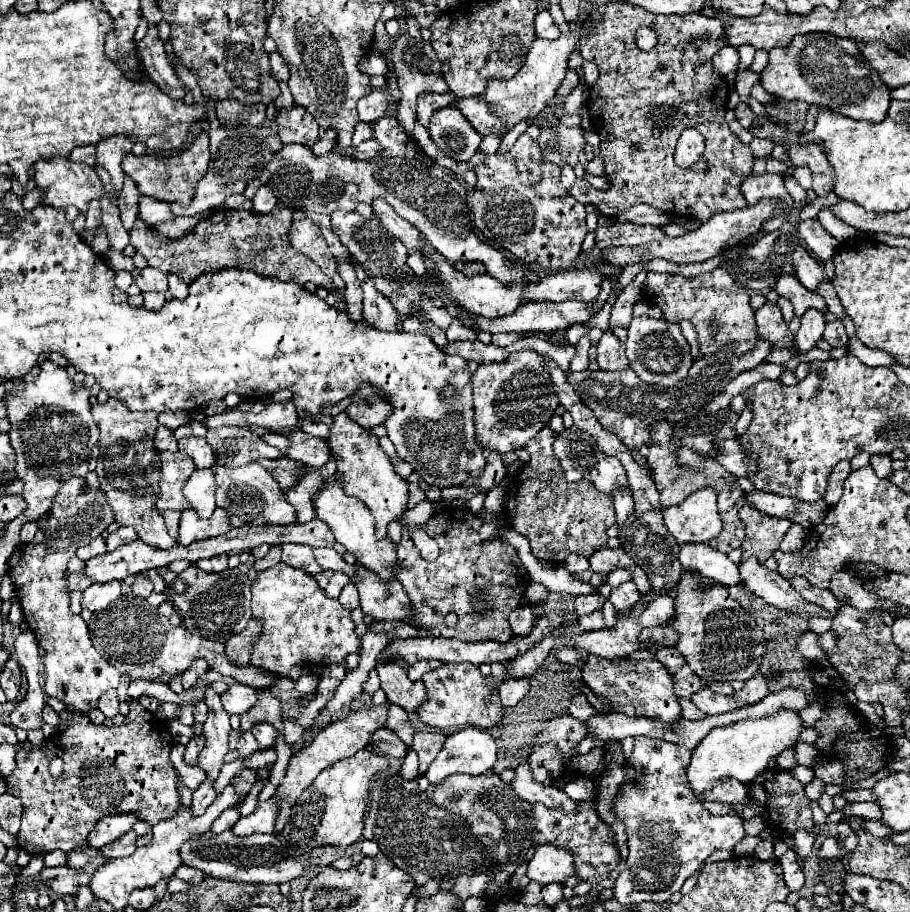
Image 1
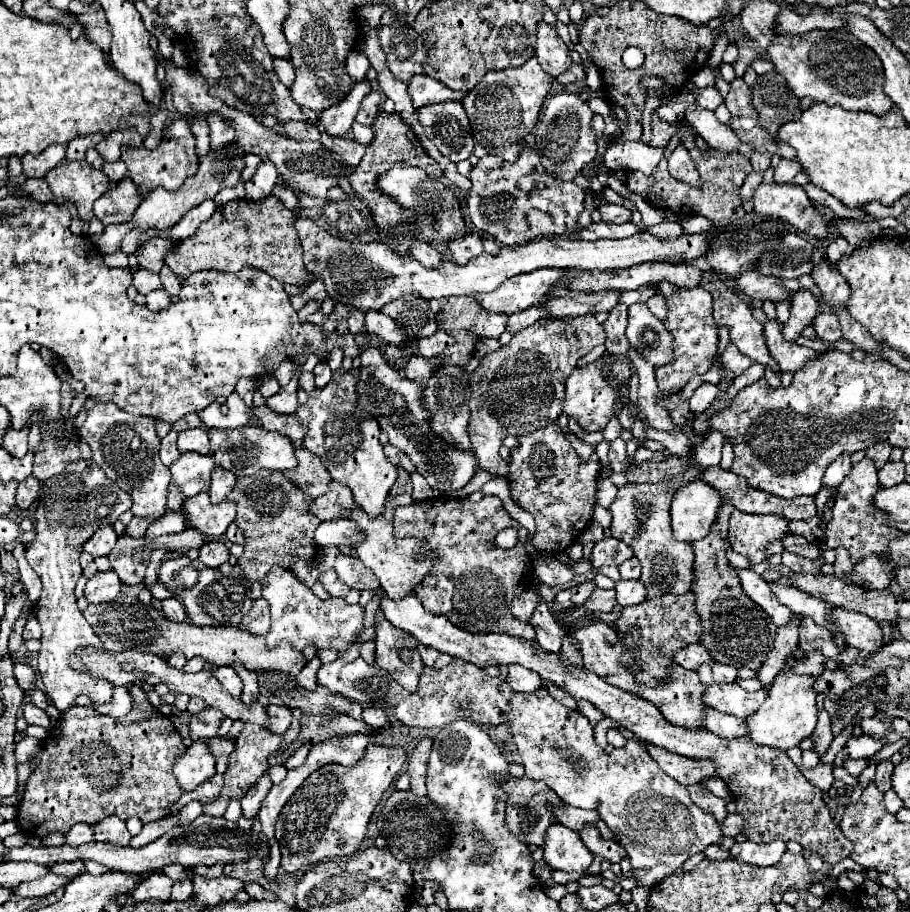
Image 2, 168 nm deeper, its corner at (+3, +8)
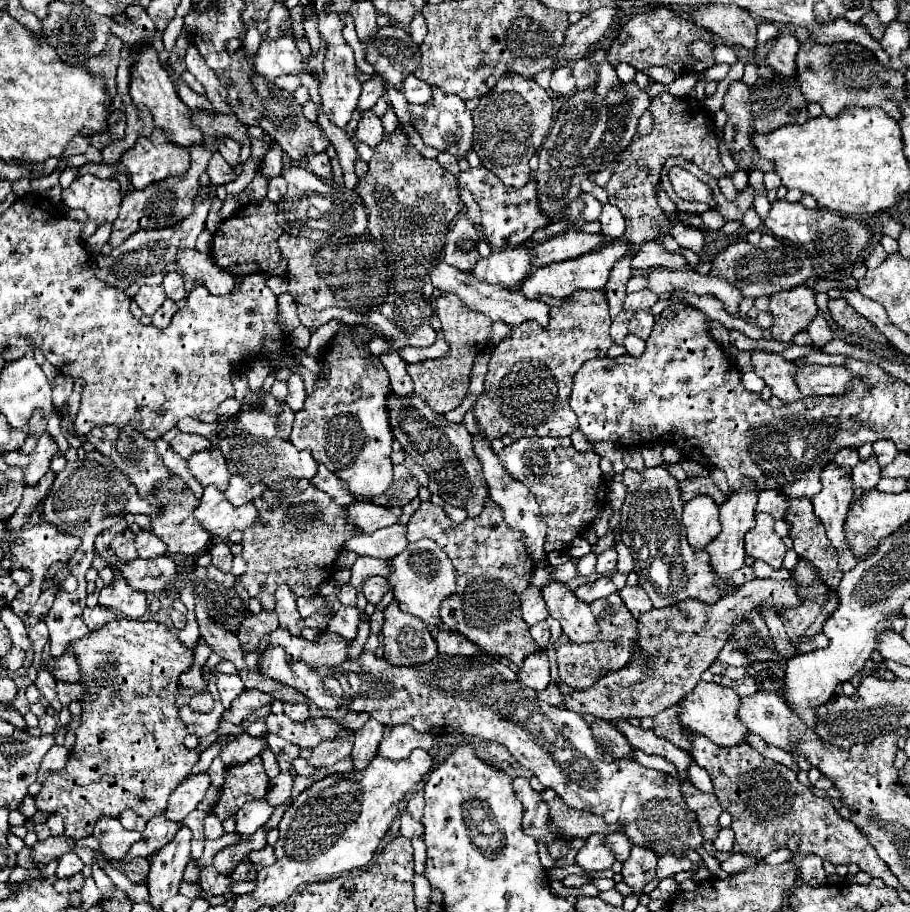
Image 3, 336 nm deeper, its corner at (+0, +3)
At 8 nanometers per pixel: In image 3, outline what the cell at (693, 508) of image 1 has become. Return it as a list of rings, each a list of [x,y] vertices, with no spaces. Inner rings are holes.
[[[697,495],[689,503],[685,503],[683,525],[687,529],[687,539],[691,547],[705,549],[707,543],[711,543],[719,535],[721,523],[717,517],[717,503],[705,495]]]

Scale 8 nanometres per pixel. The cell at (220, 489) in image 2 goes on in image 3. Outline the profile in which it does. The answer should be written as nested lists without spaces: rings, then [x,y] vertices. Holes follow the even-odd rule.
[[[231,475],[225,497],[229,499],[231,505],[243,505],[243,503],[259,497],[265,489],[267,489],[267,485],[263,485],[263,483],[253,485],[247,479],[241,479],[241,475]]]

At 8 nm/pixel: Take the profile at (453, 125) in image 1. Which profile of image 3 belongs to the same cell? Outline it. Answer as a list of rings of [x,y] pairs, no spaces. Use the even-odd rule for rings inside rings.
[[[433,89],[433,99],[425,105],[409,105],[409,113],[411,113],[413,127],[421,133],[423,141],[429,147],[435,147],[437,151],[447,151],[447,153],[455,155],[457,159],[463,159],[463,157],[467,157],[467,153],[473,151],[471,111],[465,107],[465,101],[461,97]]]

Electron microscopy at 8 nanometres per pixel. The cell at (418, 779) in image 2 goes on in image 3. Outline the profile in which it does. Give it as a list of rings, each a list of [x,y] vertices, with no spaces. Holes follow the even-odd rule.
[[[423,789],[415,791],[413,795],[409,795],[409,803],[407,803],[407,811],[413,815],[413,819],[421,821],[423,815]]]

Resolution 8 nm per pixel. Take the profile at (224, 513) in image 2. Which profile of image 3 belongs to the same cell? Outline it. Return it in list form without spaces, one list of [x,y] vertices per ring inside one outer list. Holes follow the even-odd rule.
[[[211,485],[201,497],[199,507],[195,509],[195,517],[201,527],[211,533],[213,539],[227,541],[233,531],[243,531],[255,521],[257,509],[253,507],[253,503],[233,507],[225,499],[225,493]]]

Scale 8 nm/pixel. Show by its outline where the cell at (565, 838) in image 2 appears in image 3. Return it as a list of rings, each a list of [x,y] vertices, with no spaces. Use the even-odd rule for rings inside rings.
[[[589,835],[585,839],[585,845],[577,851],[575,865],[579,865],[585,871],[611,869],[611,865],[615,863],[615,857],[607,847],[603,847],[601,839],[603,835]]]

